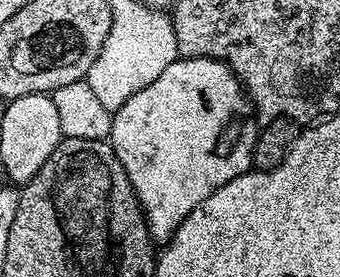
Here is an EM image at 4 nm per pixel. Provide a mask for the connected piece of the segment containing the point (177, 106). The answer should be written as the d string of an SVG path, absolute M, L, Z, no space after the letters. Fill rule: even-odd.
M180 57L169 63L149 87L141 87L137 95L114 110L109 144L117 159L121 159L129 183L133 183L133 191L147 216L152 242L170 241L193 207L205 203L217 187L225 187L225 183L242 173L252 172L255 140L259 138L260 128L251 98L243 90L237 75L223 61L208 57Z

